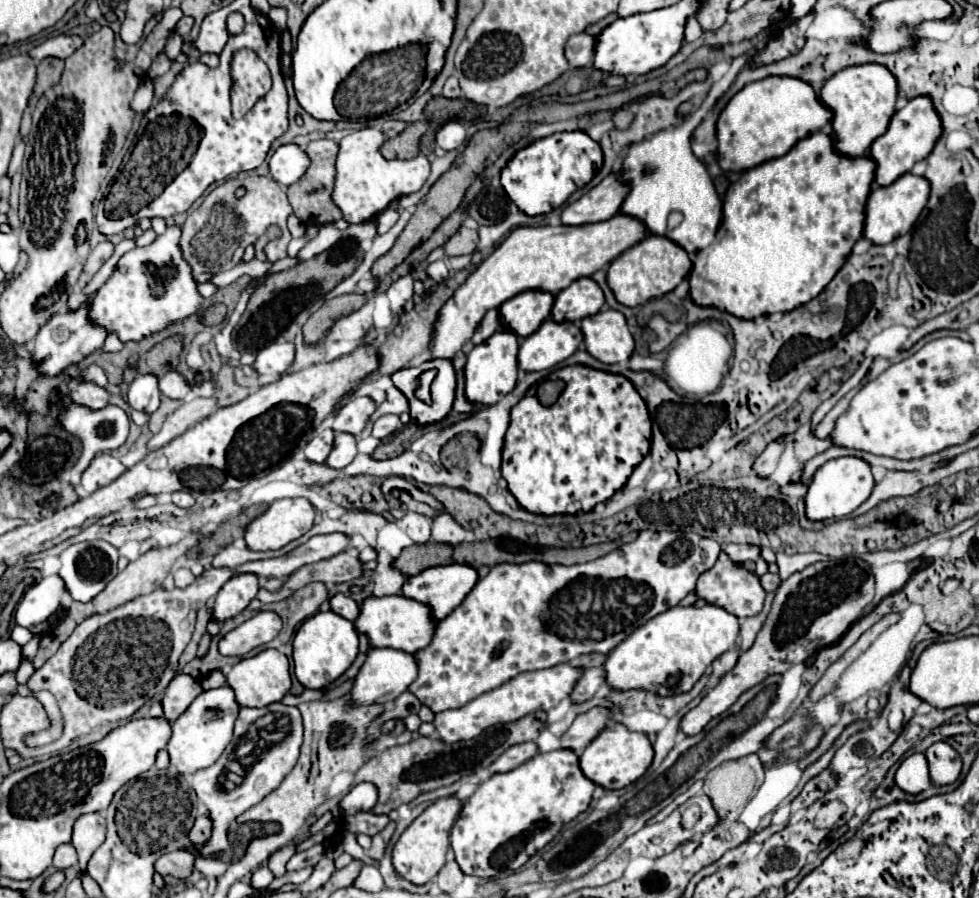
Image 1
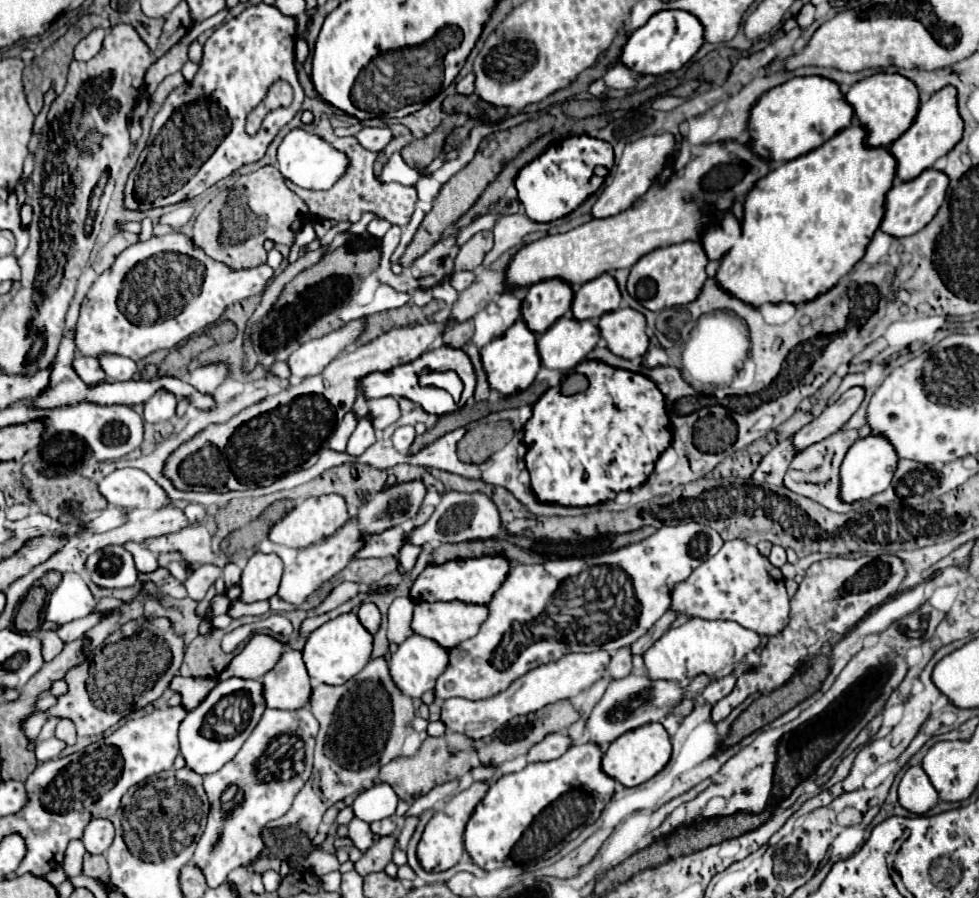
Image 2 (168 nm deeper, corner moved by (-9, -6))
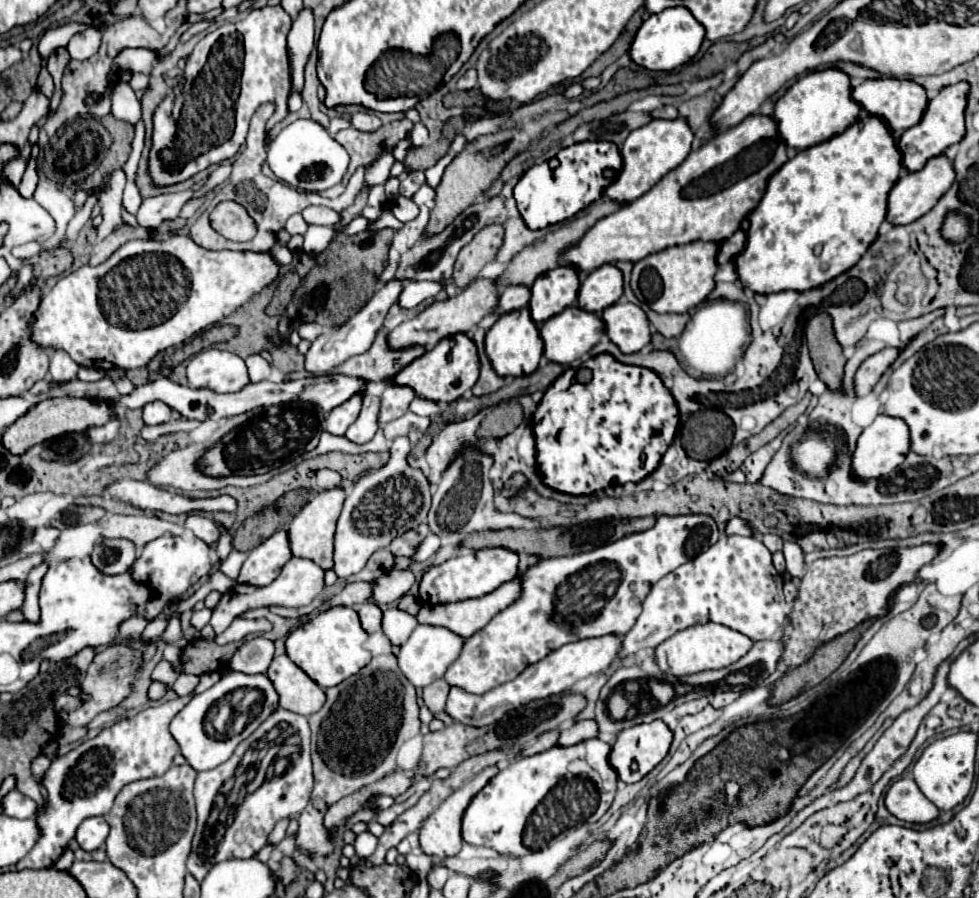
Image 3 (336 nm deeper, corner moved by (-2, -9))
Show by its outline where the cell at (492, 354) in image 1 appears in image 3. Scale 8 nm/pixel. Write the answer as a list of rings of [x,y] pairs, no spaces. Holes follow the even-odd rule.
[[[520,308],[520,310],[502,314],[486,334],[486,354],[488,354],[494,370],[504,378],[532,374],[538,368],[542,352],[544,352],[544,344],[542,344],[538,326],[532,320],[528,308]]]

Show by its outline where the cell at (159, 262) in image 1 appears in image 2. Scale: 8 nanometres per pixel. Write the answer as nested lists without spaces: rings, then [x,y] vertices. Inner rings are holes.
[[[173,231],[163,237],[151,237],[145,243],[135,243],[125,249],[89,289],[75,329],[77,349],[89,357],[117,353],[133,361],[157,349],[173,349],[183,339],[215,323],[227,305],[261,293],[271,277],[273,269],[267,265],[235,271],[217,263],[183,233]],[[129,253],[139,257],[137,263],[133,263],[139,265],[139,277],[133,285],[129,285]],[[185,253],[195,253],[195,267],[193,259]]]

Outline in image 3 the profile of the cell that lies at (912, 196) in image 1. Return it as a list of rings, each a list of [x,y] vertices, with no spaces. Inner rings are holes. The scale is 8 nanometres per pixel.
[[[944,154],[930,158],[922,170],[910,172],[894,184],[894,188],[890,190],[890,196],[888,196],[888,216],[886,216],[886,220],[892,222],[892,224],[910,224],[910,222],[918,220],[940,200],[940,196],[952,186],[954,180],[956,180],[956,170]]]

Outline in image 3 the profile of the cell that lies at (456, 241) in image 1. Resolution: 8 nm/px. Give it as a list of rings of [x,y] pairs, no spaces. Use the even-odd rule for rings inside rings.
[[[492,224],[492,226],[486,226],[482,232],[478,232],[478,236],[474,236],[474,240],[466,244],[458,254],[454,276],[452,276],[456,286],[460,288],[468,286],[478,276],[478,272],[496,258],[502,246],[502,240],[504,240],[502,224]]]

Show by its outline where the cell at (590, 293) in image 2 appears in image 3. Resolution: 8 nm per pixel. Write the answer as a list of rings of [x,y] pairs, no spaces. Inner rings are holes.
[[[604,264],[592,270],[578,292],[578,306],[588,312],[602,312],[618,302],[624,292],[622,272],[614,264]]]

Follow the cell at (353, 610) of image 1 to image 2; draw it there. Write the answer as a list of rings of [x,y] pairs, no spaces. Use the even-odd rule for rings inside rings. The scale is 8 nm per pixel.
[[[363,603],[357,611],[357,617],[361,621],[361,625],[369,631],[369,633],[375,633],[379,629],[379,623],[381,623],[381,613],[379,609],[373,605],[373,603]]]

